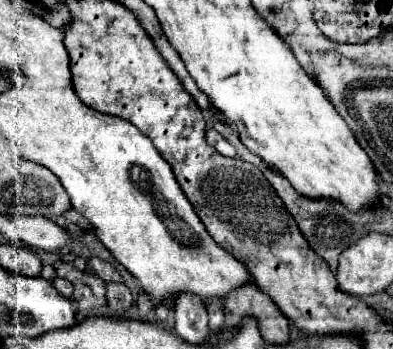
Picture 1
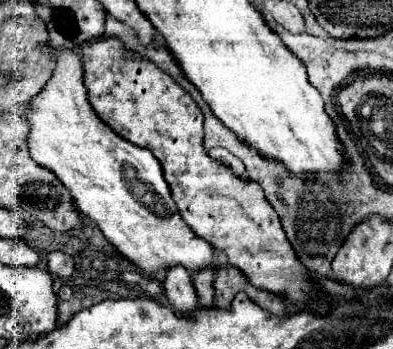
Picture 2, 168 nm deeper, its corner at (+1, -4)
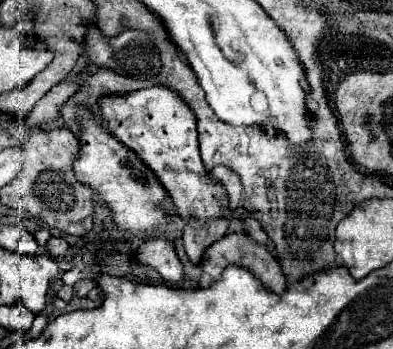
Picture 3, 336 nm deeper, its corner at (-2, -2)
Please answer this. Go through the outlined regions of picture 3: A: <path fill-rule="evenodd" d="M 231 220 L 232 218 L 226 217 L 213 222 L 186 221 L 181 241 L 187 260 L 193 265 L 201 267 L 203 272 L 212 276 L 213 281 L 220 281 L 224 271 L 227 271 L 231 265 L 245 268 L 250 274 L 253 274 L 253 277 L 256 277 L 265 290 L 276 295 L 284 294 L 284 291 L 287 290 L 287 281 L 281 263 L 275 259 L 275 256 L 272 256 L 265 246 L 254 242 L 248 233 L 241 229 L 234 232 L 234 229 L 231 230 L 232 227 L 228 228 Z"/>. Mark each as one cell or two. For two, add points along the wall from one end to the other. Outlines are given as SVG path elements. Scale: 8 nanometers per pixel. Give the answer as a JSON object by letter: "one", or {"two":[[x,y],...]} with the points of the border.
{"A":{"two":[[230,229],[203,254],[201,266]]}}

